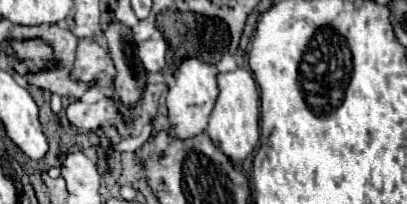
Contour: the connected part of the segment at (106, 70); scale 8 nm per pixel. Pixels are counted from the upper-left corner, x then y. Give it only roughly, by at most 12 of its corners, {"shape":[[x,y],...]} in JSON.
{"shape":[[80,37],[70,79],[114,97],[114,63],[94,37]]}

